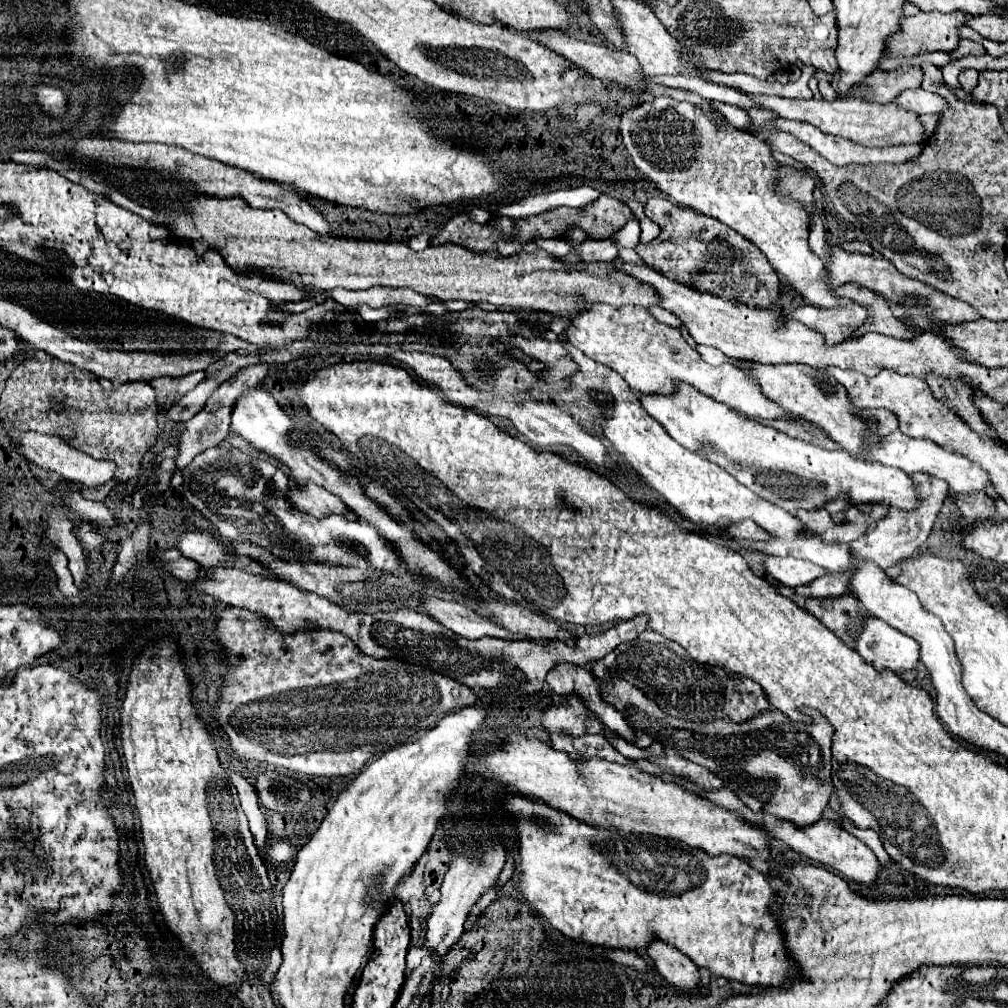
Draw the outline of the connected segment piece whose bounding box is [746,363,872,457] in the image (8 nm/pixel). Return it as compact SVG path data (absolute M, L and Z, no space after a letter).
M756 365L746 371L748 377L758 377L762 393L776 401L780 407L788 409L794 417L806 419L814 425L820 425L832 441L836 441L850 455L860 457L860 433L872 433L860 419L850 415L852 403L844 393L844 387L828 379L824 369L808 369L806 365Z

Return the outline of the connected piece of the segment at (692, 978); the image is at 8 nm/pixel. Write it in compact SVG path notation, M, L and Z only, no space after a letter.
M654 939L648 945L646 953L654 961L658 973L680 993L690 993L698 987L698 981L700 981L698 967L684 953L676 951L674 947L666 945L660 939Z

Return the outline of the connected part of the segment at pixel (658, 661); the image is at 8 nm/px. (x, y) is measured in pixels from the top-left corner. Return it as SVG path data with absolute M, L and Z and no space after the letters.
M646 629L636 641L616 647L608 657L594 661L592 671L608 681L610 669L616 669L622 679L640 687L648 697L660 703L668 715L688 719L688 721L714 721L720 717L730 717L736 723L742 723L756 713L770 709L764 689L752 679L736 679L736 675L726 673L722 667L712 667L698 663L688 657L688 651L674 641L666 639L660 633Z

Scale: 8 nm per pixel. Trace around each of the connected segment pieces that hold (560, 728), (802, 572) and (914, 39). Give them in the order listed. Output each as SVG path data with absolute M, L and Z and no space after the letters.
M568 697L566 705L558 705L552 709L546 709L542 725L548 733L562 733L570 737L582 737L584 735L584 715L586 707L582 705L580 697Z
M766 557L764 567L770 577L774 577L776 581L788 587L808 585L810 581L826 573L826 569L820 569L818 565L812 565L800 559L792 559L792 557Z
M930 11L930 13L920 13L916 17L904 17L900 33L896 37L888 39L888 55L890 57L912 57L912 55L924 55L932 51L954 51L960 43L958 29L968 23L972 15L958 11L958 13L940 13L940 11Z

